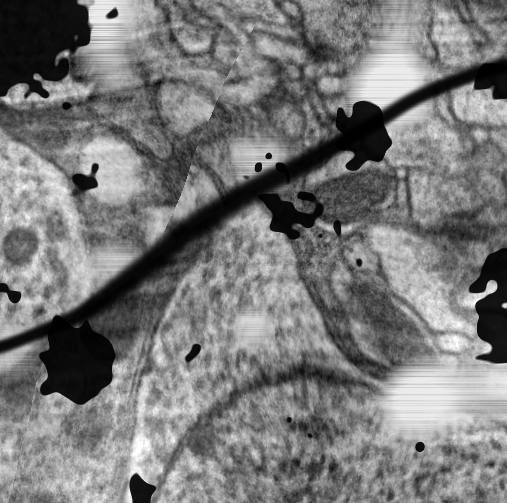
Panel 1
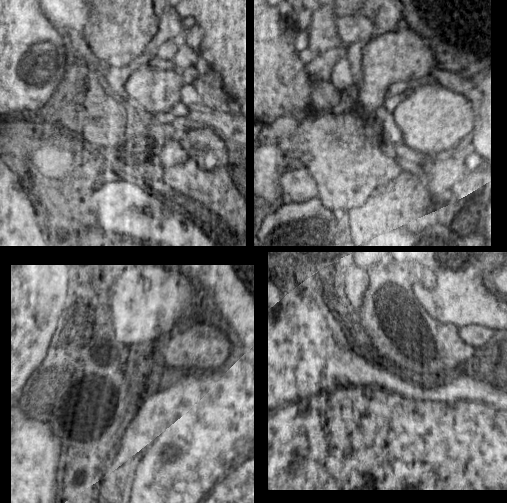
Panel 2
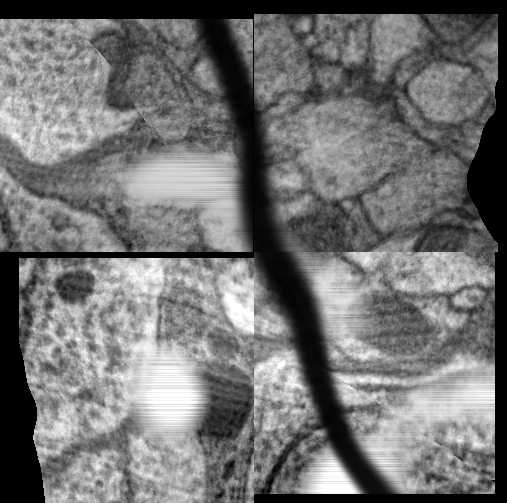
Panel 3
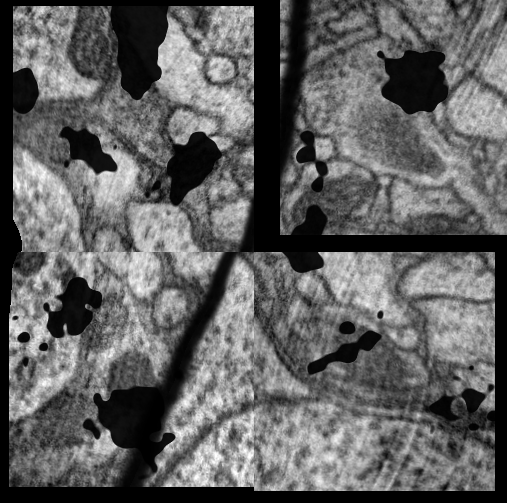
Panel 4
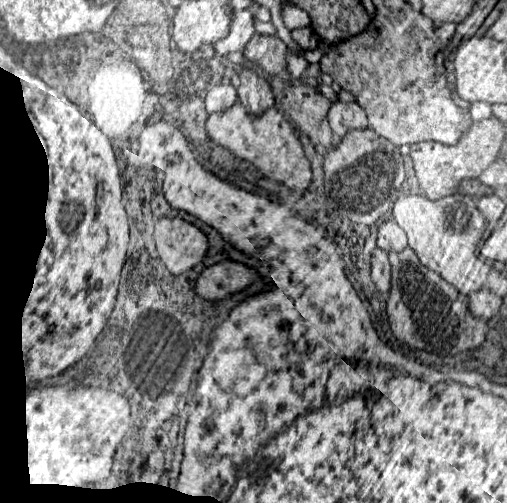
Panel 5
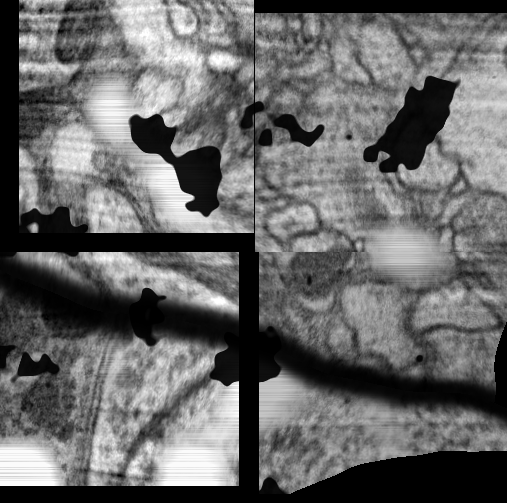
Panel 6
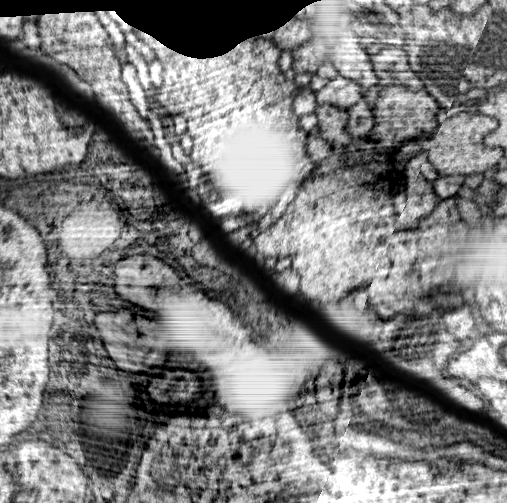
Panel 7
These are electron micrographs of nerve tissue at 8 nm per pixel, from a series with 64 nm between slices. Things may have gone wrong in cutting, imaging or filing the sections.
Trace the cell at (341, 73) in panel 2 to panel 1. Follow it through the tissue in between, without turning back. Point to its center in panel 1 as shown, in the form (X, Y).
(419, 15)

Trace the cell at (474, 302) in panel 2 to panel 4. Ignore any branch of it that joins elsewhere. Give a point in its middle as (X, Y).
(356, 270)

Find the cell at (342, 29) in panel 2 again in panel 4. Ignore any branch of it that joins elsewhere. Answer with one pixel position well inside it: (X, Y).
(354, 18)

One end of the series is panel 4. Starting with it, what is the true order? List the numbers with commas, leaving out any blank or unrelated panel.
4, 6, 1, 5, 7, 3, 2

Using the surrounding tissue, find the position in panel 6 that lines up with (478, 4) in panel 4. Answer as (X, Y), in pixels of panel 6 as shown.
(430, 45)

